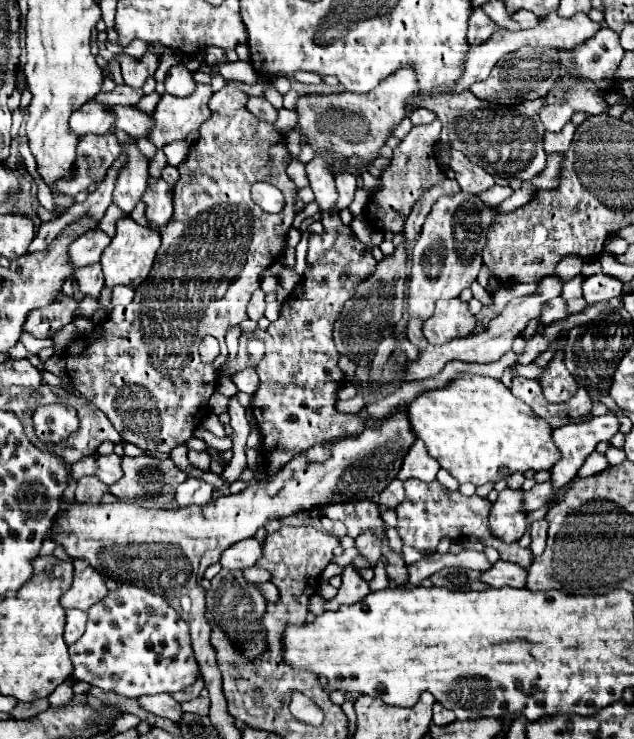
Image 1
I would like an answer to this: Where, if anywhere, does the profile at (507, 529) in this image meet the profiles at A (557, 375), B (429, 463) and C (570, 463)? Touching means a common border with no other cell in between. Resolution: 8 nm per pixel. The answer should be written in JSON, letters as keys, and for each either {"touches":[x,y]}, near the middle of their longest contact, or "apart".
{"A":"apart","B":"apart","C":"apart"}

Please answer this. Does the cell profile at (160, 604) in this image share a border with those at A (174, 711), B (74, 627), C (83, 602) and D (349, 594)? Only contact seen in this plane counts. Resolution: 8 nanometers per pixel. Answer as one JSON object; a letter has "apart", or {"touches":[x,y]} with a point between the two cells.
{"A":{"touches":[154,693]},"B":{"touches":[84,629]},"C":{"touches":[97,601]},"D":"apart"}

